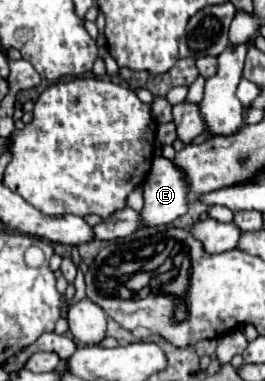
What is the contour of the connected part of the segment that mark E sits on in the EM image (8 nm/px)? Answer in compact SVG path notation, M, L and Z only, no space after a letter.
M157 149L153 157L153 169L143 185L143 197L145 205L141 209L141 221L147 227L157 227L157 225L169 225L177 217L185 215L189 209L189 181L187 175L181 167L177 167L171 159L163 157L163 151Z

